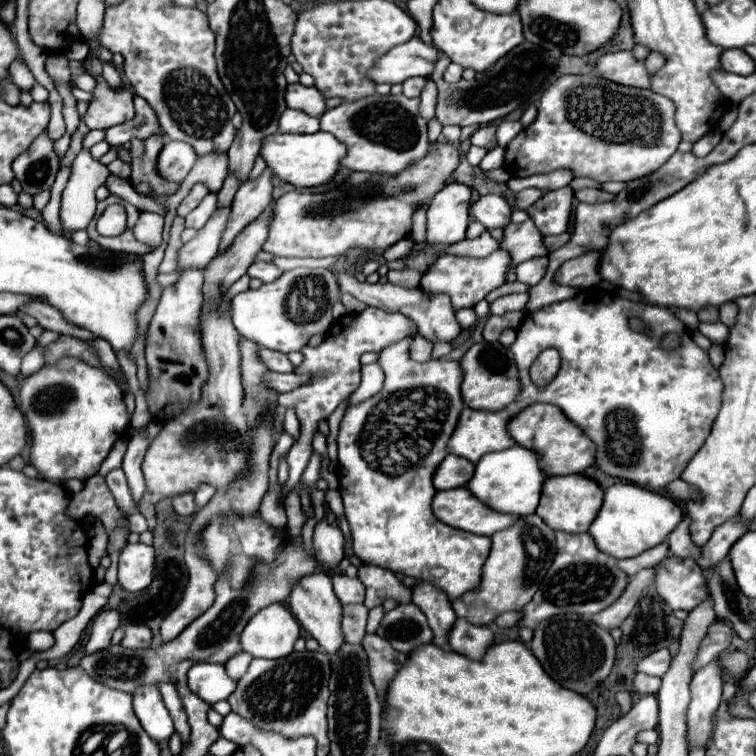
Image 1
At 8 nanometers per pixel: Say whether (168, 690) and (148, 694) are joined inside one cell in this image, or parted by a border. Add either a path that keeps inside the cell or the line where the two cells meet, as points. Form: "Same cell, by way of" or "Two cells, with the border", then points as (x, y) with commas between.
Two cells, with the border (157, 685), (158, 689), (160, 690), (160, 693), (162, 694), (162, 699), (164, 700), (166, 709), (168, 709), (170, 717), (172, 718), (175, 730)

